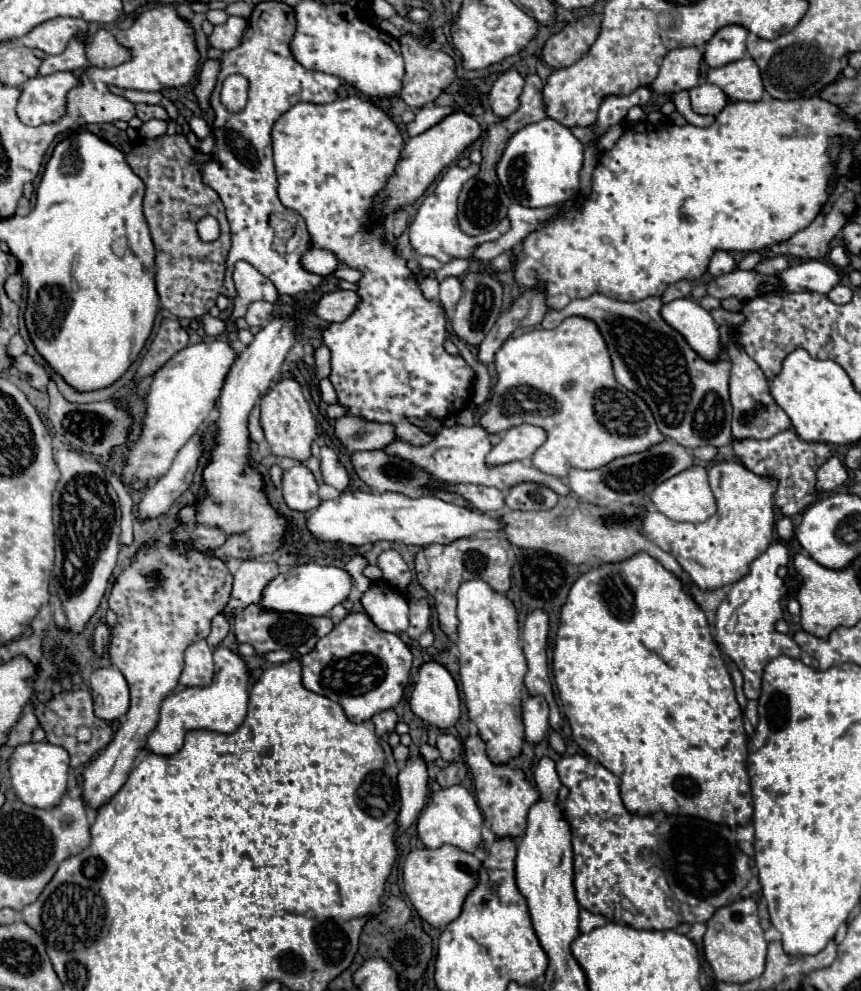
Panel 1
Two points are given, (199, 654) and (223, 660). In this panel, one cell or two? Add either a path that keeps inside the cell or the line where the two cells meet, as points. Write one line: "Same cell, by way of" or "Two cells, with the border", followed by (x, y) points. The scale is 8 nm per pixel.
Two cells, with the border (180, 688), (194, 686), (209, 686), (212, 683), (215, 672), (215, 666), (213, 663), (213, 649)

